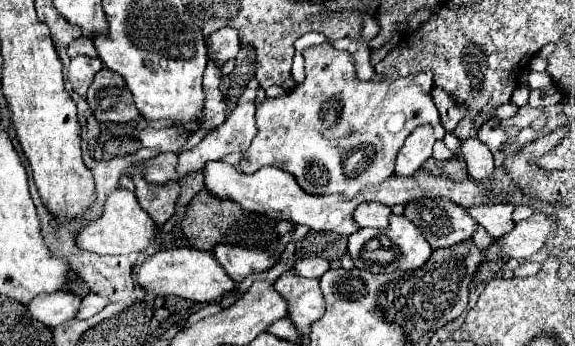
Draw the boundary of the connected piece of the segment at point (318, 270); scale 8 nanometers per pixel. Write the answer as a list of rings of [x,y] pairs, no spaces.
[[[309,258],[309,260],[299,260],[293,266],[293,272],[297,272],[303,278],[321,278],[323,272],[329,270],[329,262],[325,258]]]

